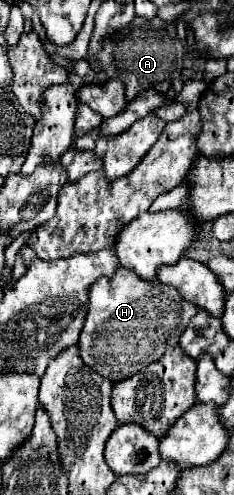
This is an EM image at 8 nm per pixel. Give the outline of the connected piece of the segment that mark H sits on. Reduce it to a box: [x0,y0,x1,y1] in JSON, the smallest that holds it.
[79,268,197,382]

